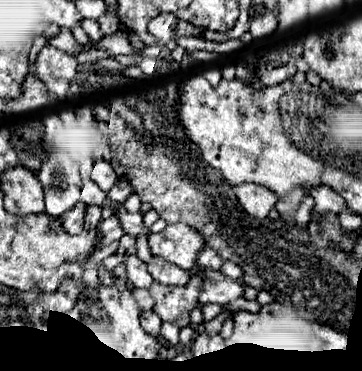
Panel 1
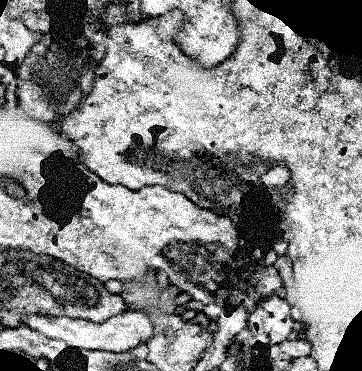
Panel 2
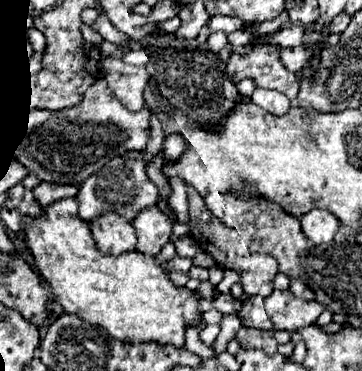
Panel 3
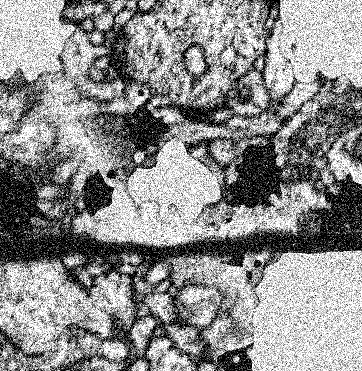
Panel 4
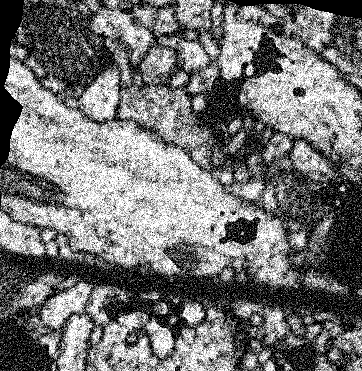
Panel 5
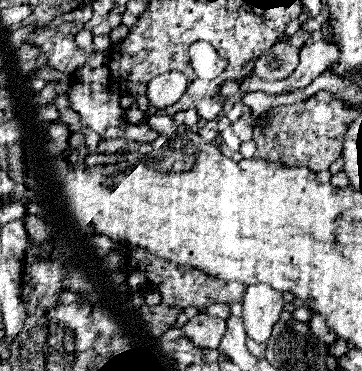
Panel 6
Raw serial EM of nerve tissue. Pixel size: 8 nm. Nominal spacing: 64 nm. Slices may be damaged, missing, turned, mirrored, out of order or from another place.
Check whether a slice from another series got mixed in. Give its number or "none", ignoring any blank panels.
2

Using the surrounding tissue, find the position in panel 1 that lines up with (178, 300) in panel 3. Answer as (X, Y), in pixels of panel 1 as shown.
(95, 229)

